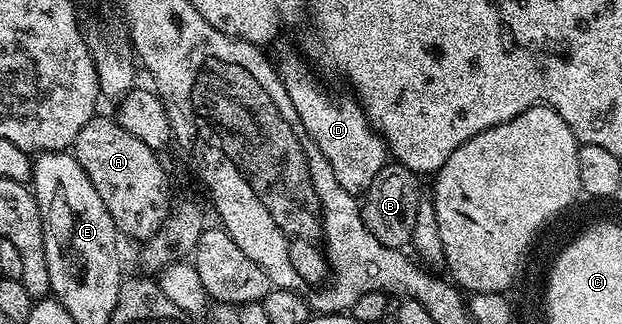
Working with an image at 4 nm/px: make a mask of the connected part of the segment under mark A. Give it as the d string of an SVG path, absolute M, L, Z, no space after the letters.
M96 114L76 134L72 154L80 162L88 182L96 186L96 194L100 194L104 206L108 206L108 214L112 214L119 233L141 242L149 241L161 233L162 223L170 213L172 195L166 168L158 161L155 149L144 146L136 134L128 134L117 119L109 120L102 115Z

